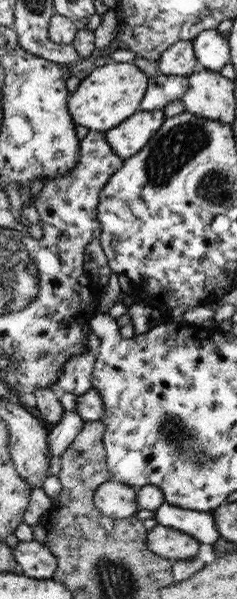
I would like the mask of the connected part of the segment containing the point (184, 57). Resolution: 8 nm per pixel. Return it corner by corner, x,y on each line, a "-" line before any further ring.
182,40
163,51
158,59
158,74
189,76
196,67
196,56
193,40

